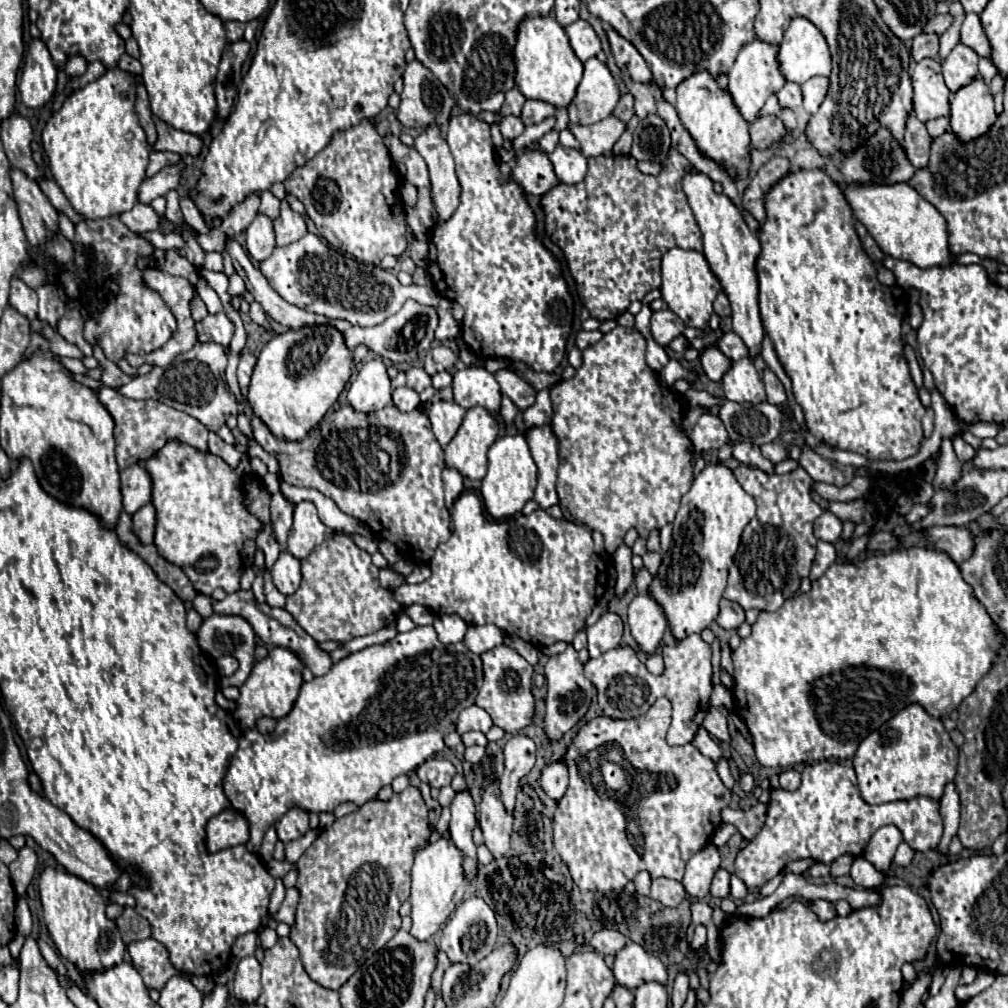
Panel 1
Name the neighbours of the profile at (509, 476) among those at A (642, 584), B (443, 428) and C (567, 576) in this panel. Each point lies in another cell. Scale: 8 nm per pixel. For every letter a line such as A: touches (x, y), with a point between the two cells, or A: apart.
A: apart
B: apart
C: touches (490, 515)

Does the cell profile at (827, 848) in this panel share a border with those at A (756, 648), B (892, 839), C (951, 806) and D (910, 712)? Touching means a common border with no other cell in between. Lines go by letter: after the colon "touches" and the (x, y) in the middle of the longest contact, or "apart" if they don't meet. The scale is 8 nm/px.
A: touches (822, 760)
B: touches (879, 828)
C: touches (942, 822)
D: touches (888, 801)

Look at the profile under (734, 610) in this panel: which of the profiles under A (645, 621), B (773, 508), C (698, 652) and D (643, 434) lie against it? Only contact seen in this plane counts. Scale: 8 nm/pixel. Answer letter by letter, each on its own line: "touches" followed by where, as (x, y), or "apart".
A: apart
B: touches (735, 601)
C: apart
D: apart

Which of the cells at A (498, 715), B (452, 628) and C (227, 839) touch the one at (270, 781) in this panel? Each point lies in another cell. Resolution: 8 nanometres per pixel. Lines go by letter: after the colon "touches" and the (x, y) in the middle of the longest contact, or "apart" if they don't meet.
A: touches (482, 681)
B: touches (440, 640)
C: touches (246, 821)

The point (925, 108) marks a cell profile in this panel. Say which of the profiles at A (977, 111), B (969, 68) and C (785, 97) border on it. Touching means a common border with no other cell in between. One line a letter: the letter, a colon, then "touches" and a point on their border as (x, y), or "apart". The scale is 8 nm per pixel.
A: touches (949, 104)
B: touches (944, 79)
C: apart

